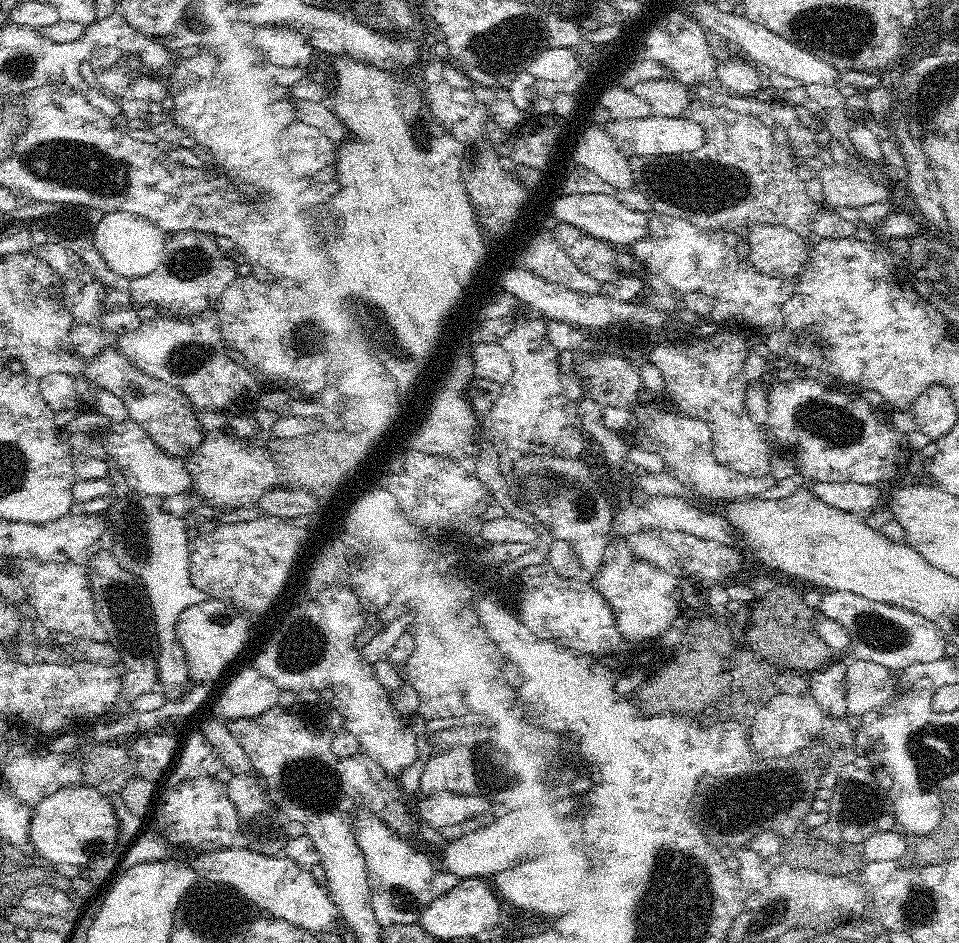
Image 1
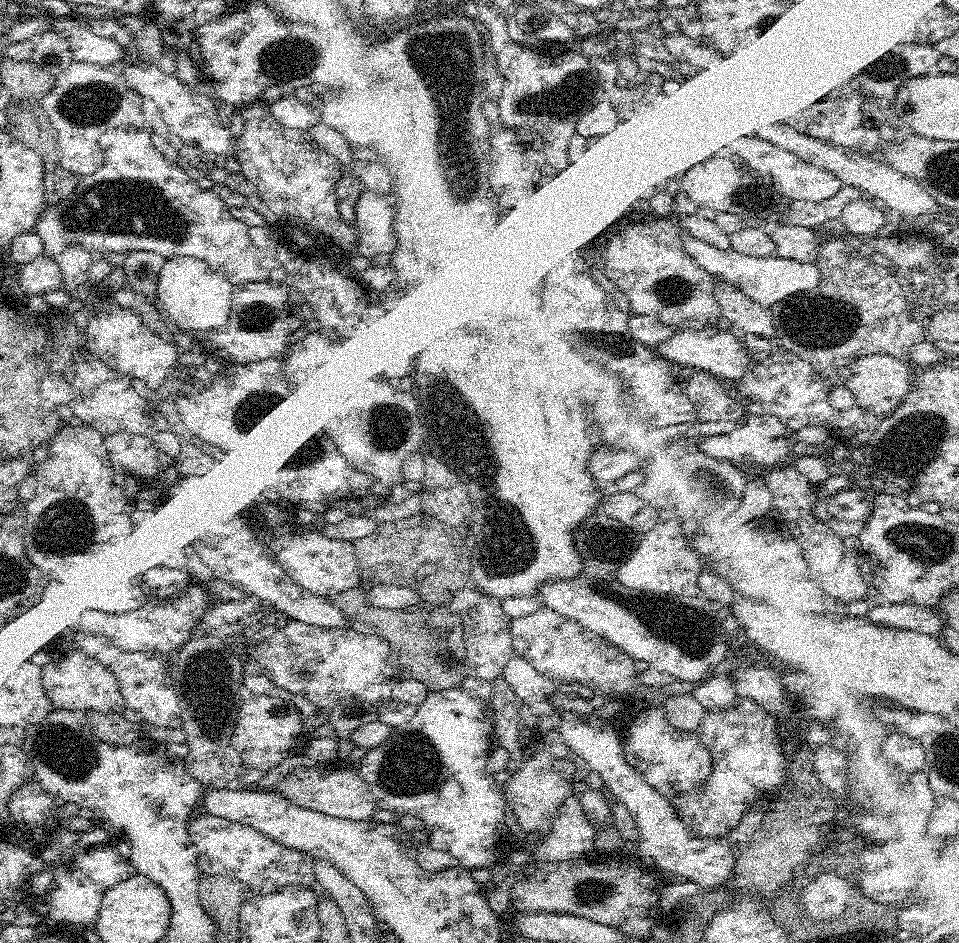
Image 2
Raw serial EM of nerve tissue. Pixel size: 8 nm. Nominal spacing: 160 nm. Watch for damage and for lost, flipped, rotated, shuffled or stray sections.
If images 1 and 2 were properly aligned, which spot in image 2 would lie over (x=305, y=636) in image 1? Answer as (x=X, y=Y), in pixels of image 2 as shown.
(x=416, y=754)

